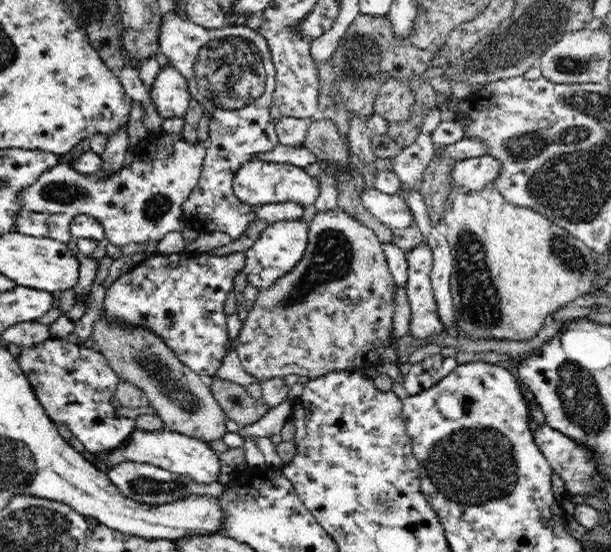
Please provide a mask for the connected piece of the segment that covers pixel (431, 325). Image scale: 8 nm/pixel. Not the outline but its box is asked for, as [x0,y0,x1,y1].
[405,241,444,340]

